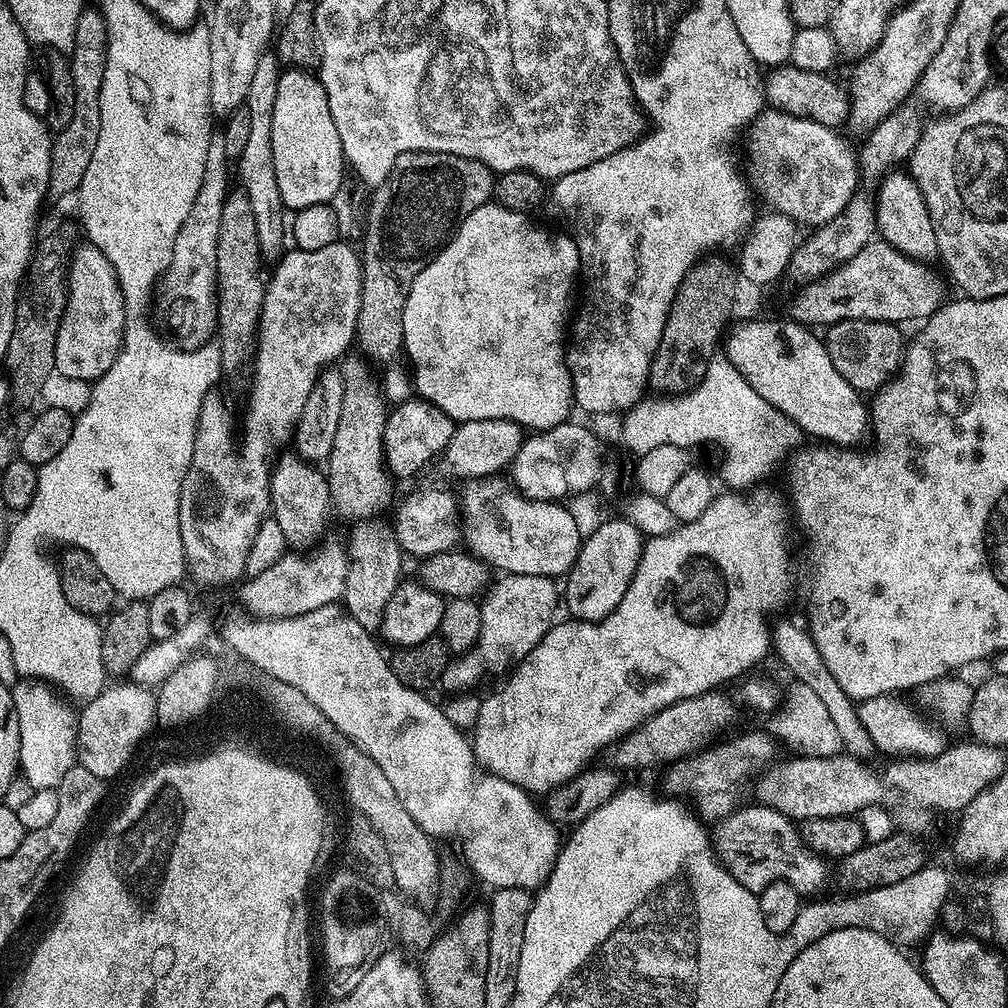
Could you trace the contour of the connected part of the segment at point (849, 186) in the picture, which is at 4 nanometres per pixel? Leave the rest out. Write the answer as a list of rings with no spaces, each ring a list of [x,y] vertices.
[[[764,110],[747,125],[747,130],[746,176],[751,187],[760,191],[769,209],[786,214],[797,225],[819,226],[830,222],[857,191],[858,160],[848,153],[837,129],[785,112]]]

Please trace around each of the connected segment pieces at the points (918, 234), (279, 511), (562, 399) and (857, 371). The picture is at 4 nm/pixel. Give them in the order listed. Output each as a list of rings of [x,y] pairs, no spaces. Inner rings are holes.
[[[893,170],[878,185],[876,198],[876,230],[879,239],[886,241],[894,250],[906,254],[912,260],[935,261],[939,257],[938,238],[934,234],[934,222],[926,210],[922,192],[904,170]]]
[[[281,455],[272,469],[271,519],[278,522],[285,534],[287,547],[292,550],[312,550],[328,528],[328,515],[333,515],[332,495],[327,475],[315,463],[301,456]],[[281,459],[281,460],[280,460]]]
[[[489,202],[478,206],[474,214],[470,214],[461,222],[456,235],[441,248],[438,255],[429,262],[414,278],[410,286],[410,294],[404,307],[404,342],[403,351],[412,359],[411,371],[414,373],[414,388],[423,399],[429,400],[449,413],[457,422],[477,420],[478,418],[502,418],[513,420],[526,430],[547,430],[565,423],[574,412],[574,389],[572,375],[566,359],[566,329],[570,324],[568,311],[572,308],[572,287],[577,287],[578,273],[581,271],[580,255],[572,237],[563,231],[551,232],[532,221],[531,215],[515,212],[513,208],[499,202]]]
[[[848,319],[827,327],[824,341],[838,374],[859,392],[874,392],[899,369],[903,359],[904,337],[897,324],[885,320]]]

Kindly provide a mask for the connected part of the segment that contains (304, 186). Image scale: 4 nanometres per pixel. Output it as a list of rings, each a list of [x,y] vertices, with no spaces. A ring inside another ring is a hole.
[[[300,66],[281,71],[274,102],[274,172],[277,174],[281,199],[288,210],[331,204],[334,196],[346,184],[344,151],[338,138],[338,126],[334,126],[334,114],[330,114],[326,90],[319,75],[312,73],[311,76],[308,72]]]

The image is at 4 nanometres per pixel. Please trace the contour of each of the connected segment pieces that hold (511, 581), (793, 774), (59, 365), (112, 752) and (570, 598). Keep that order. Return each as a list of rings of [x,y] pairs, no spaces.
[[[504,574],[499,578],[501,580],[497,584],[495,581],[487,589],[480,604],[482,626],[476,643],[446,666],[442,685],[448,692],[464,692],[467,688],[474,687],[487,672],[507,673],[528,656],[530,650],[534,650],[536,643],[548,633],[554,623],[552,615],[556,612],[556,604],[558,608],[558,584],[553,577]]]
[[[839,754],[830,757],[793,755],[781,764],[772,762],[759,773],[755,799],[765,808],[787,816],[793,822],[808,819],[852,816],[868,805],[879,805],[884,796],[880,780],[867,768],[863,759]]]
[[[90,243],[81,244],[68,261],[64,313],[54,350],[55,371],[68,380],[95,382],[110,370],[124,343],[124,299],[106,254]]]
[[[116,682],[113,686],[105,687],[104,691],[99,692],[91,700],[87,701],[82,708],[79,709],[76,742],[79,748],[78,762],[86,770],[90,770],[90,774],[98,774],[98,778],[110,778],[119,775],[122,769],[121,764],[125,760],[132,758],[132,745],[135,744],[136,738],[145,728],[154,728],[156,718],[156,697],[148,688],[142,684],[133,682]]]
[[[625,518],[605,519],[594,534],[583,537],[578,558],[562,584],[562,604],[568,607],[567,615],[574,620],[595,621],[610,615],[634,578],[645,543],[639,529]]]

